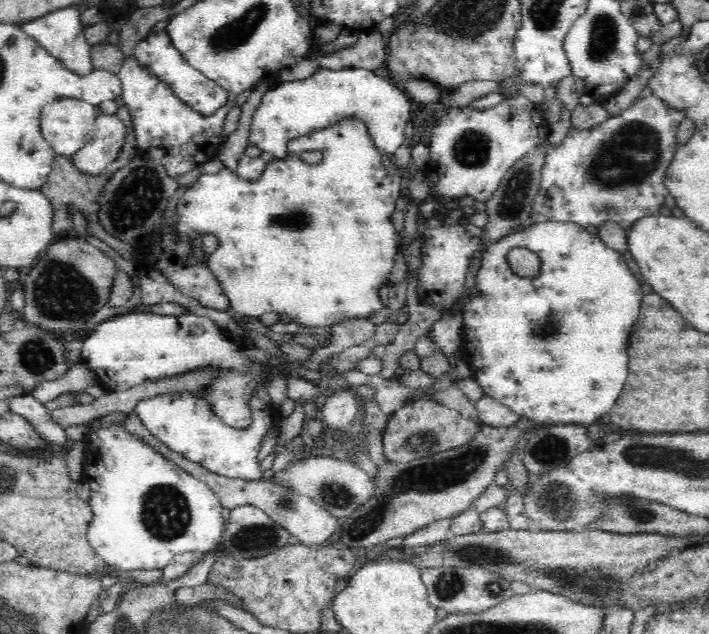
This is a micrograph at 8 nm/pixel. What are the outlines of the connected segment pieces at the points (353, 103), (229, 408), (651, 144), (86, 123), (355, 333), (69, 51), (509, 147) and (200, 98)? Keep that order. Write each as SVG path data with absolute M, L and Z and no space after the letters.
M319 67L306 80L275 82L275 85L263 95L261 103L254 111L248 140L250 145L258 147L262 152L272 154L275 159L287 158L289 154L288 142L292 141L293 138L306 136L308 133L320 130L329 124L343 121L348 117L358 117L366 123L366 129L368 129L376 149L384 156L392 156L404 142L404 128L409 121L411 103L412 99L402 89L374 71L348 68L332 70Z
M134 310L122 315L116 315L93 328L92 334L83 340L80 362L86 363L96 373L100 384L111 392L128 390L145 382L212 365L212 367L218 369L218 378L212 380L208 386L204 386L198 393L208 403L212 403L212 411L226 425L236 430L244 430L253 422L249 405L251 394L256 393L254 388L256 388L258 382L266 383L266 378L270 375L271 369L266 369L259 362L250 360L247 355L242 355L240 352L243 350L244 346L235 333L218 326L218 323L211 318L198 316L194 313L173 316L155 314L148 310L146 312Z
M652 94L645 98L639 97L629 108L623 110L620 115L615 117L609 116L604 122L592 128L578 129L574 126L570 127L565 139L559 146L548 146L548 152L546 152L546 159L542 167L542 178L538 194L536 198L534 198L529 222L575 222L586 228L587 226L602 226L604 222L610 221L622 225L622 228L628 231L630 230L630 226L634 226L634 222L636 222L638 218L660 214L659 208L664 205L664 198L666 198L669 193L664 184L665 172L668 170L668 166L670 166L672 159L674 159L676 150L680 147L679 142L676 141L676 132L678 132L678 126L680 126L680 122L684 120L684 117L684 111L682 111L682 109L674 109L666 105L662 99Z
M75 98L58 99L42 107L40 128L44 138L55 151L55 154L72 159L84 146L95 125L97 107Z
M346 318L331 327L329 343L318 349L316 354L310 356L306 362L302 362L302 366L318 371L322 362L344 352L350 346L358 346L358 344L366 342L368 338L374 336L374 332L376 332L376 324L367 318Z
M77 6L54 10L54 12L42 16L42 18L32 20L32 22L24 22L22 29L28 36L34 38L39 46L42 46L49 54L60 61L63 67L77 76L86 77L95 70L91 56L93 46L85 38L85 22L78 12Z
M519 95L504 100L502 104L486 110L471 107L449 107L437 124L432 128L430 142L430 161L426 171L435 183L440 197L449 199L472 197L478 202L492 198L504 175L518 160L527 156L536 146L548 138L549 122L542 116L541 105Z
M166 30L150 32L147 38L136 46L133 57L142 67L170 86L176 97L186 101L186 105L198 113L213 115L228 102L228 94L214 80L210 80L184 60L180 52L172 45L172 40Z

